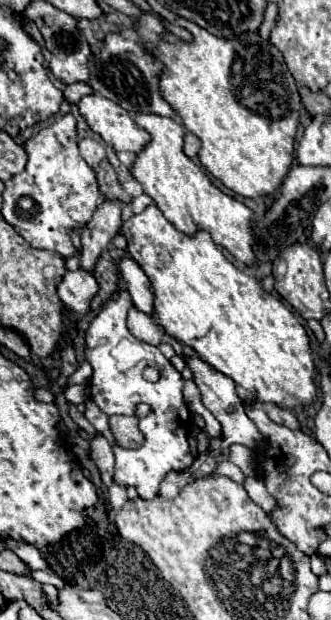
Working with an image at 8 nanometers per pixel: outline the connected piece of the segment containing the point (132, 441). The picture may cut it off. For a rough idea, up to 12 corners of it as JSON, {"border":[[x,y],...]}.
{"border":[[112,415],[110,431],[120,447],[134,449],[144,441],[138,419]]}

